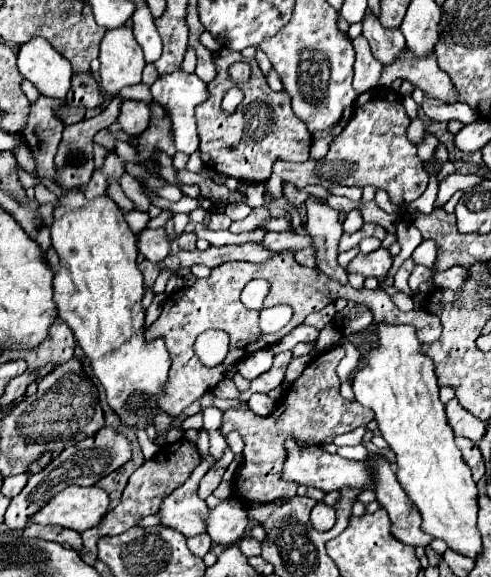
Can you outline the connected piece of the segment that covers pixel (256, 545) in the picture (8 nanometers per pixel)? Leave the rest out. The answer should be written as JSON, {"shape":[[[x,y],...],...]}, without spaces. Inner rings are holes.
{"shape":[[[243,537],[243,541],[239,541],[239,549],[247,555],[247,557],[253,557],[253,555],[261,555],[261,543],[253,537]]]}

